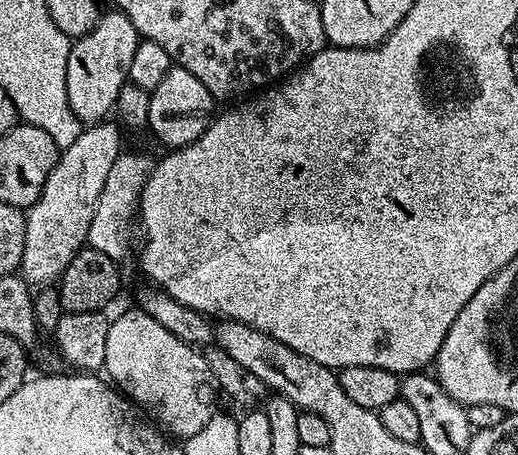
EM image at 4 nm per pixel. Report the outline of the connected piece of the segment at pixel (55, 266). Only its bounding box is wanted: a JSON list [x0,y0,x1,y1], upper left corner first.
[19,120,123,288]

